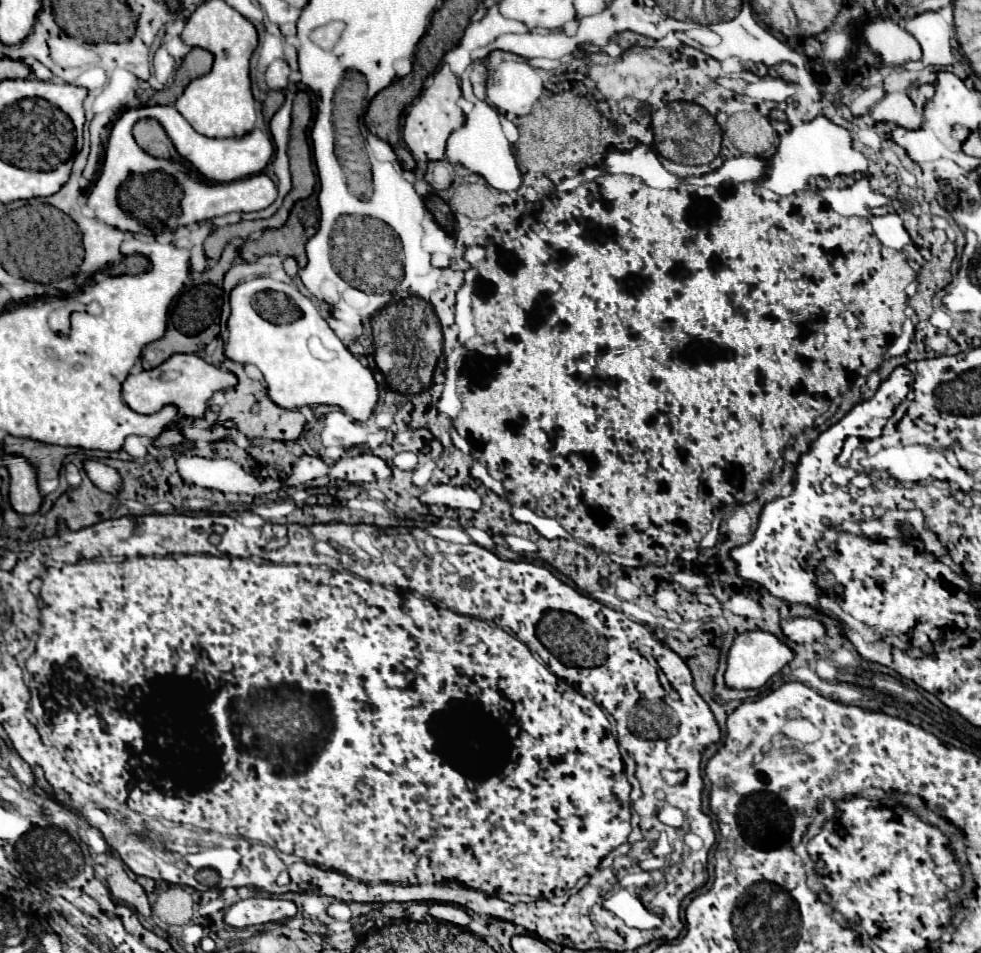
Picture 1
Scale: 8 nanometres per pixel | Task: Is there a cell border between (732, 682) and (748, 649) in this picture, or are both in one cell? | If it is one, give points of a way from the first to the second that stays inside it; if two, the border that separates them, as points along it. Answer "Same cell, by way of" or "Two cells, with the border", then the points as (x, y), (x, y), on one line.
Same cell, by way of (745, 666)

